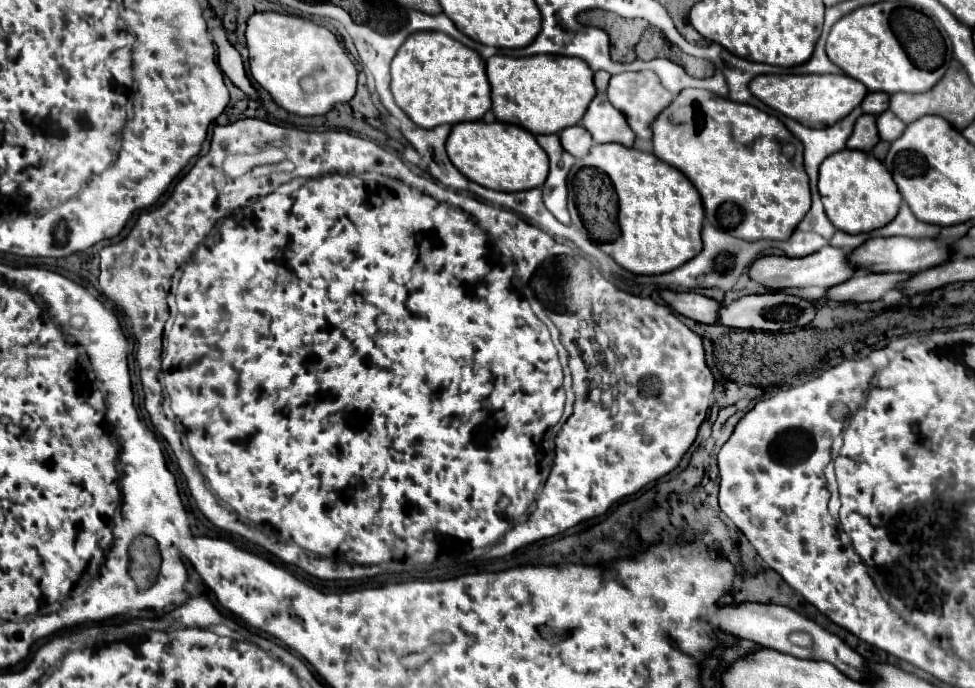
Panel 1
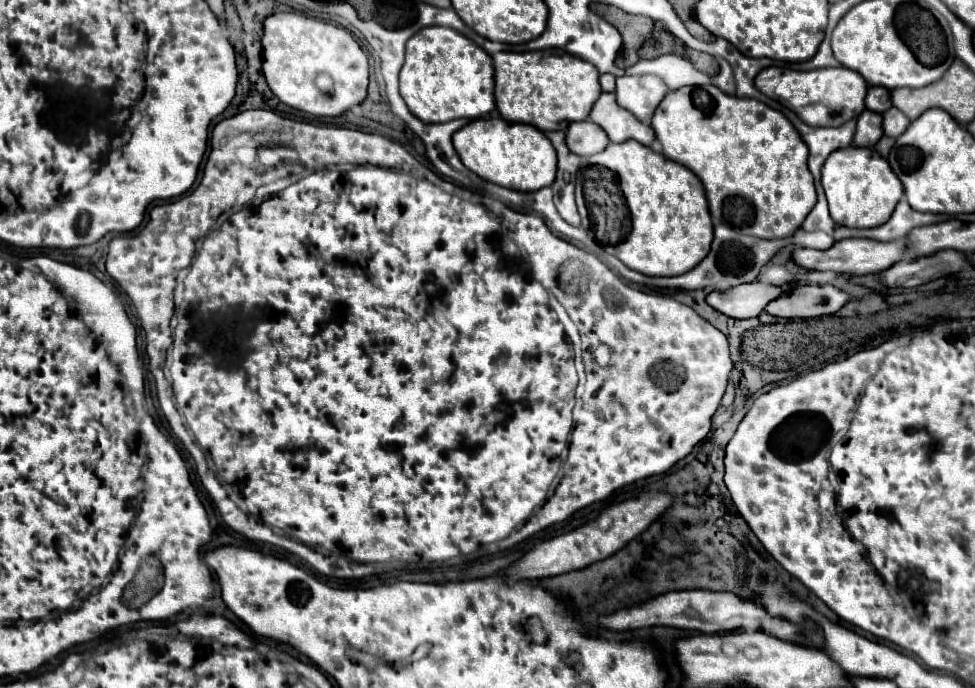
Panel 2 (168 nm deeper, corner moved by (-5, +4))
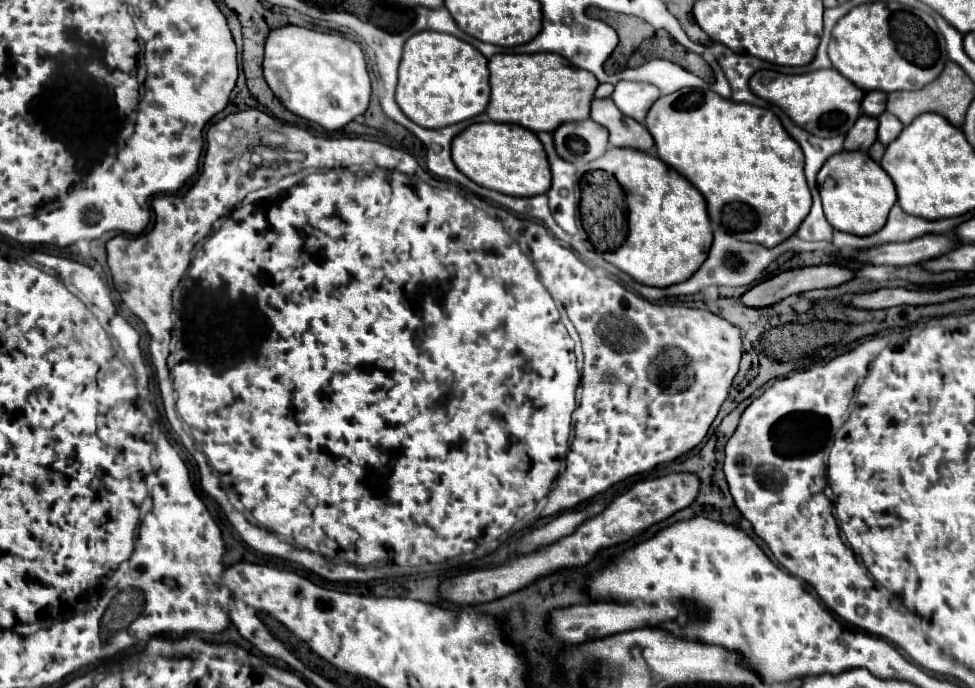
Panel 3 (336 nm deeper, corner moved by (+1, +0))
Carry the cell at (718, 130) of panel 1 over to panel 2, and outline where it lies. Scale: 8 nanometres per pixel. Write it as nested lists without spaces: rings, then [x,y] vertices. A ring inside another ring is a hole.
[[[685,86],[663,98],[655,110],[651,126],[663,146],[663,154],[693,170],[703,182],[711,216],[717,222],[733,226],[733,230],[741,230],[741,234],[757,238],[787,238],[801,226],[817,202],[813,176],[807,168],[805,142],[801,142],[801,136],[781,112],[765,106],[763,102],[729,96],[717,86]]]

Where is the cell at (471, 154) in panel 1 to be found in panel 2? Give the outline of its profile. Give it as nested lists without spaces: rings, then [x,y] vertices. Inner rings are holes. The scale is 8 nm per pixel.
[[[503,118],[471,120],[457,134],[453,134],[453,146],[461,162],[471,172],[511,190],[533,192],[537,188],[551,186],[555,178],[557,156],[553,144],[541,130],[529,124],[511,124]]]

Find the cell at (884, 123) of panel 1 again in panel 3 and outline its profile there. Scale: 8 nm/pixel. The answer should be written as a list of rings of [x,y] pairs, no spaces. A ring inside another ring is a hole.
[[[883,112],[881,116],[879,116],[879,130],[877,130],[877,140],[881,142],[881,144],[889,144],[889,142],[893,142],[899,134],[901,134],[901,130],[903,130],[903,124],[899,122],[899,118],[895,118],[891,112]]]

